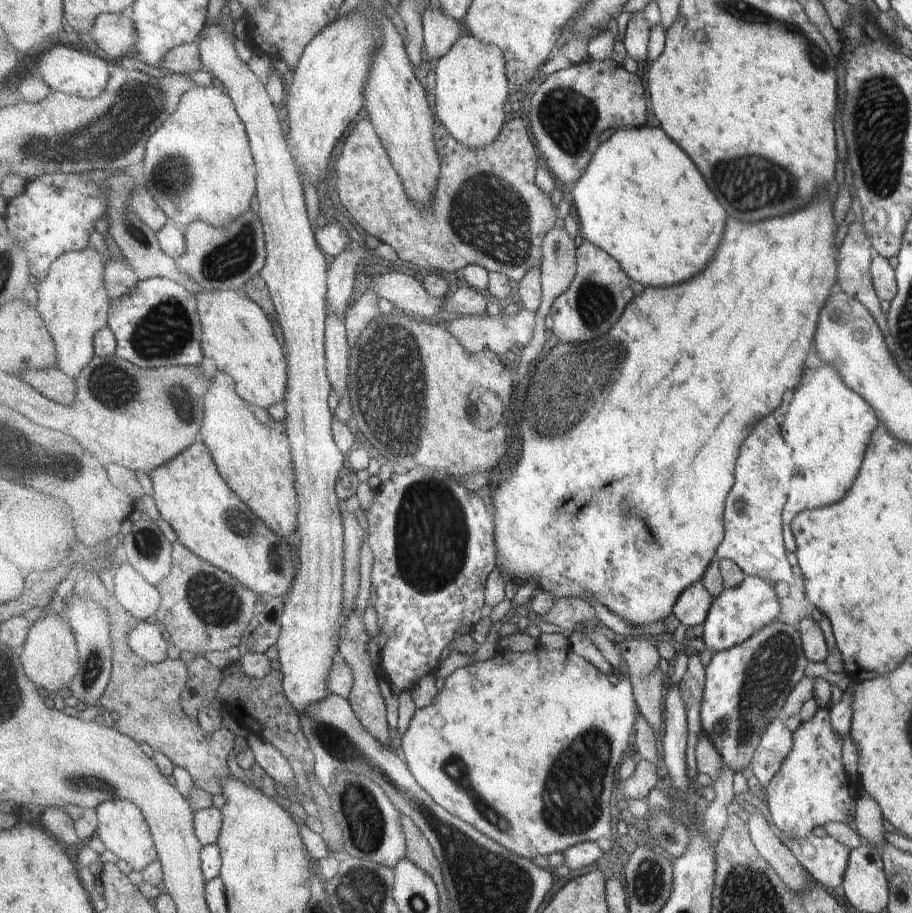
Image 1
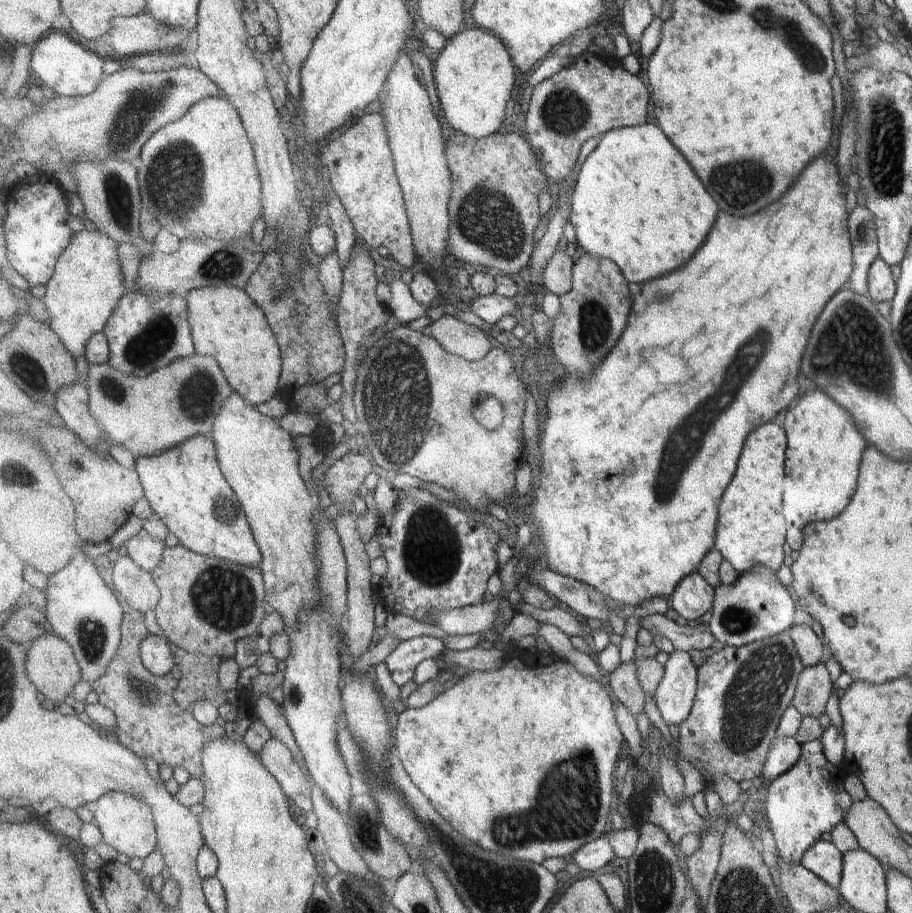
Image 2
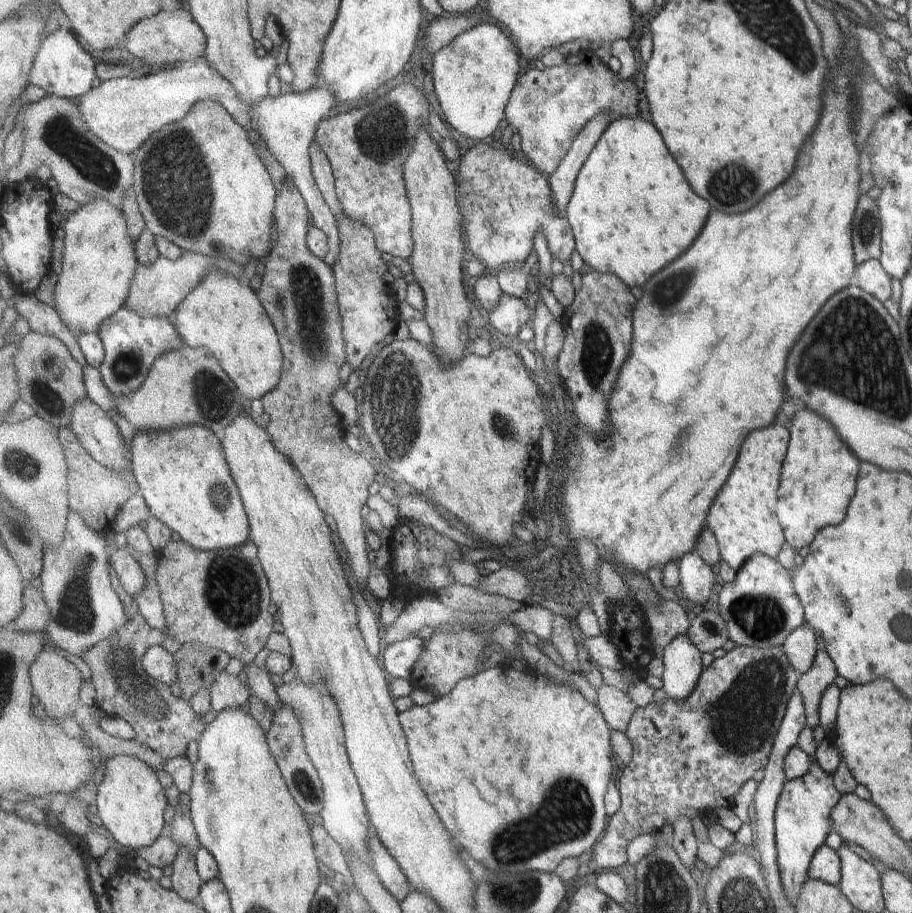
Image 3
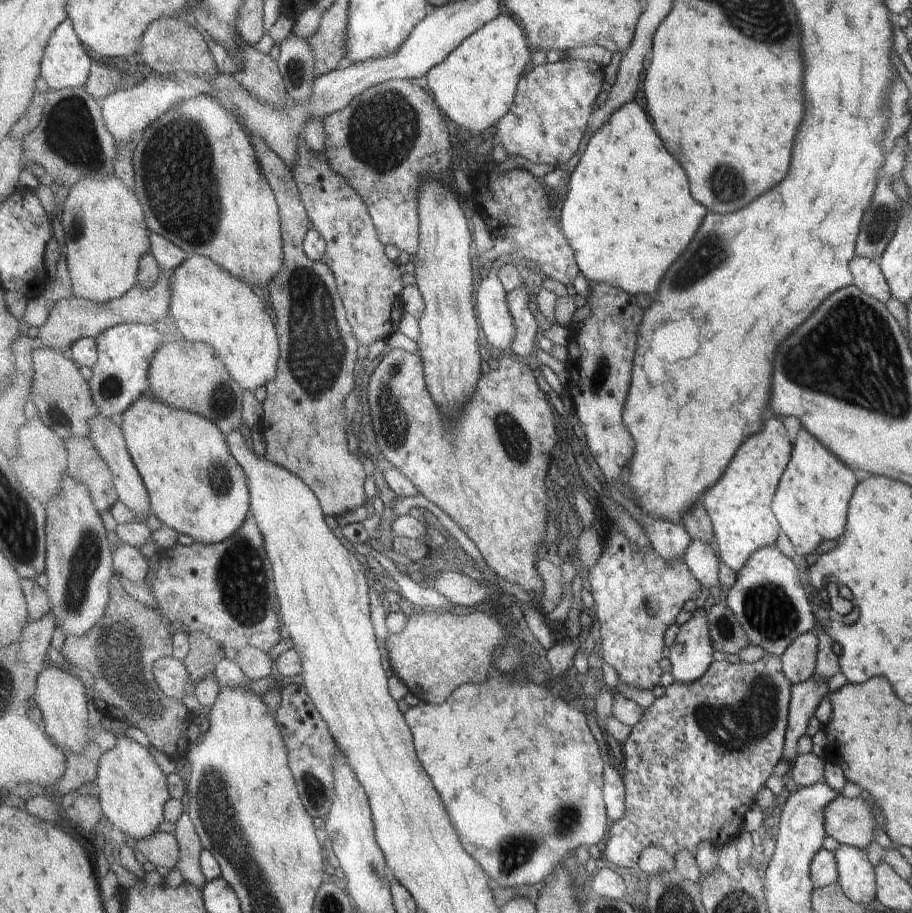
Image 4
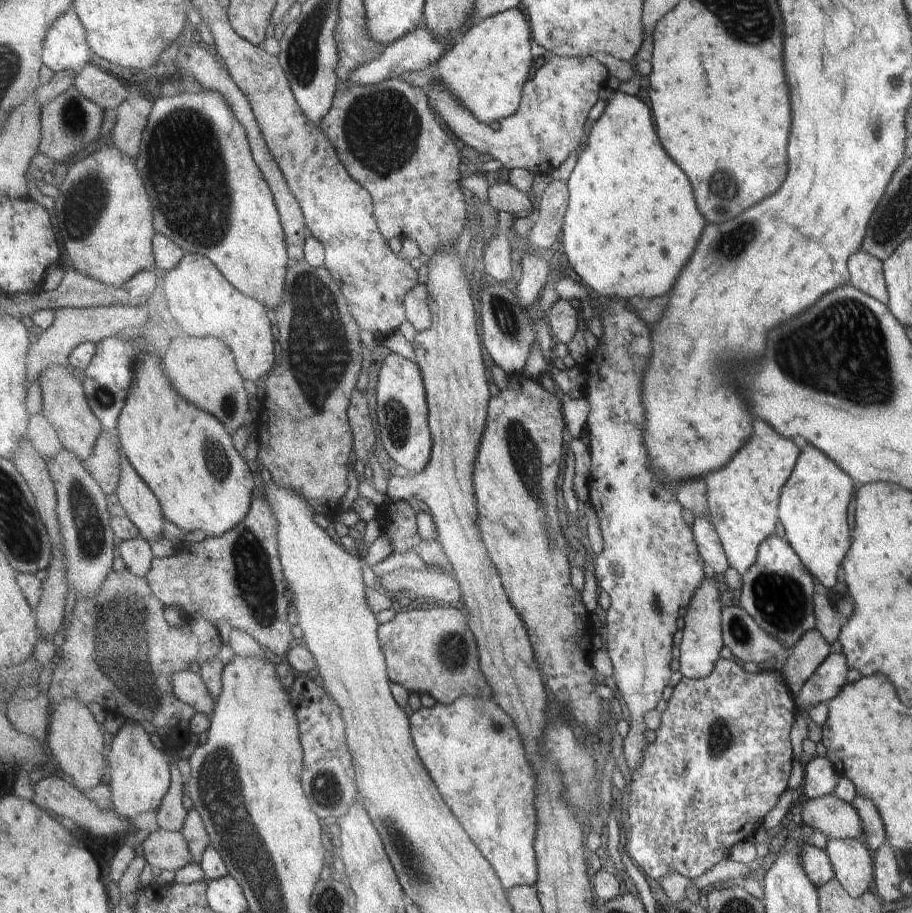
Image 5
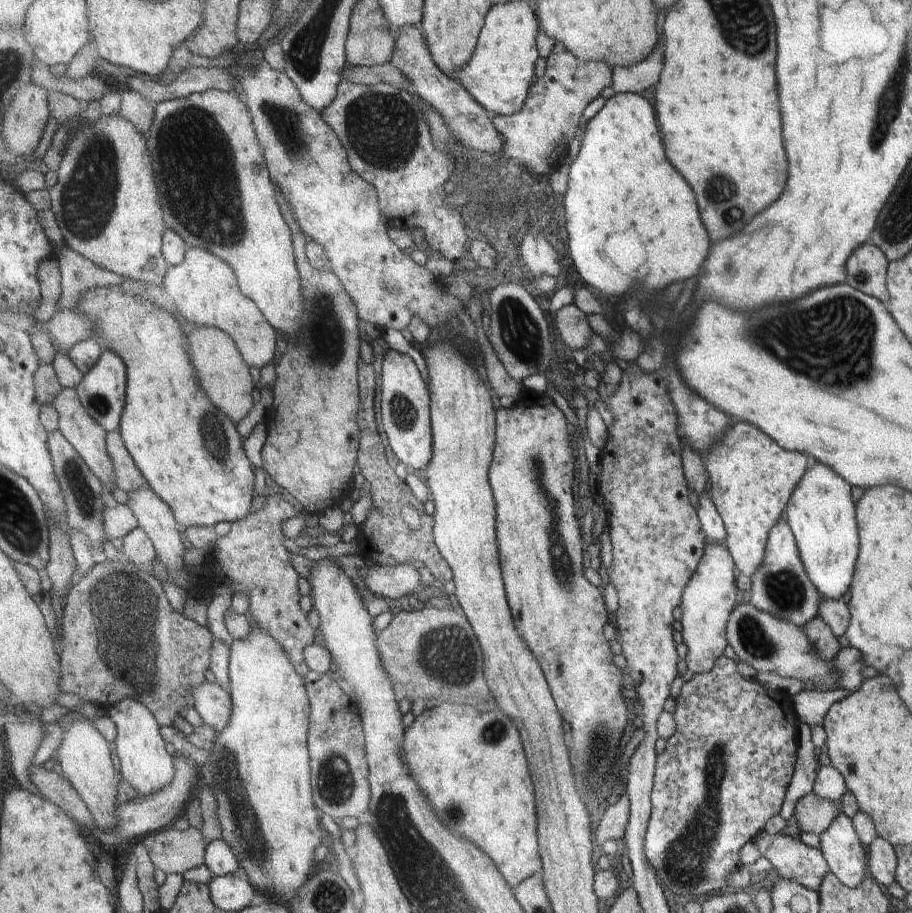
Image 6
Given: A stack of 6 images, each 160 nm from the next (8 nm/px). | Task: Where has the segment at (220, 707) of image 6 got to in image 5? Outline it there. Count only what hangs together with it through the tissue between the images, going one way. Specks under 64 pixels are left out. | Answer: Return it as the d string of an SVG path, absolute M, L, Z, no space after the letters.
M181 670L174 673L172 679L175 694L185 703L196 708L206 716L213 716L217 700L210 693L200 673Z

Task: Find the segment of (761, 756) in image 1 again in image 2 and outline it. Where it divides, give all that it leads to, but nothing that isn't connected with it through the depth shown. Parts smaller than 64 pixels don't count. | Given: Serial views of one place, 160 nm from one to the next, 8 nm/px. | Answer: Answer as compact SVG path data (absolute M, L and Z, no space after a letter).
M774 737L762 768L763 780L771 782L791 768L797 762L799 753L800 744L793 737Z

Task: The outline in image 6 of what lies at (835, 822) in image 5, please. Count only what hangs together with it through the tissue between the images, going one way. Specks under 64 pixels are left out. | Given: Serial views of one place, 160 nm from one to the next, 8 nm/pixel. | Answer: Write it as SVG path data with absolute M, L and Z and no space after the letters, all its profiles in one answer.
M813 792L802 796L795 803L792 812L801 832L813 832L813 834L819 835L837 813L839 813L839 807L836 802L820 799Z

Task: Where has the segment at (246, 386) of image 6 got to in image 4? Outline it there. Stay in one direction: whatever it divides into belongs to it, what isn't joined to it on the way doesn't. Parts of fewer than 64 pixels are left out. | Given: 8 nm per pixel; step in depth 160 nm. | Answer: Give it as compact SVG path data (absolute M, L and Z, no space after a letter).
M187 338L167 341L156 352L150 366L148 395L176 409L207 417L222 430L225 437L242 424L244 391L219 358L218 350L205 341L189 342Z

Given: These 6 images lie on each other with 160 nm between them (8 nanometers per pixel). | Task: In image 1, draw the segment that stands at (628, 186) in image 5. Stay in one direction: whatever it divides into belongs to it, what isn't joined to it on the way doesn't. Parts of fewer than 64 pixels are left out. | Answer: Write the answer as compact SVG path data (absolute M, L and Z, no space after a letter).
M662 127L625 128L619 129L613 133L605 142L603 142L598 151L593 155L590 165L585 174L574 184L571 190L573 202L576 206L579 218L579 234L584 240L591 241L595 246L607 251L615 260L622 264L623 270L635 282L645 284L645 286L673 286L680 282L689 280L693 274L699 274L713 258L717 246L721 244L725 224L727 224L727 212L707 186L703 174L699 172L698 165L691 160L691 157L662 129Z

